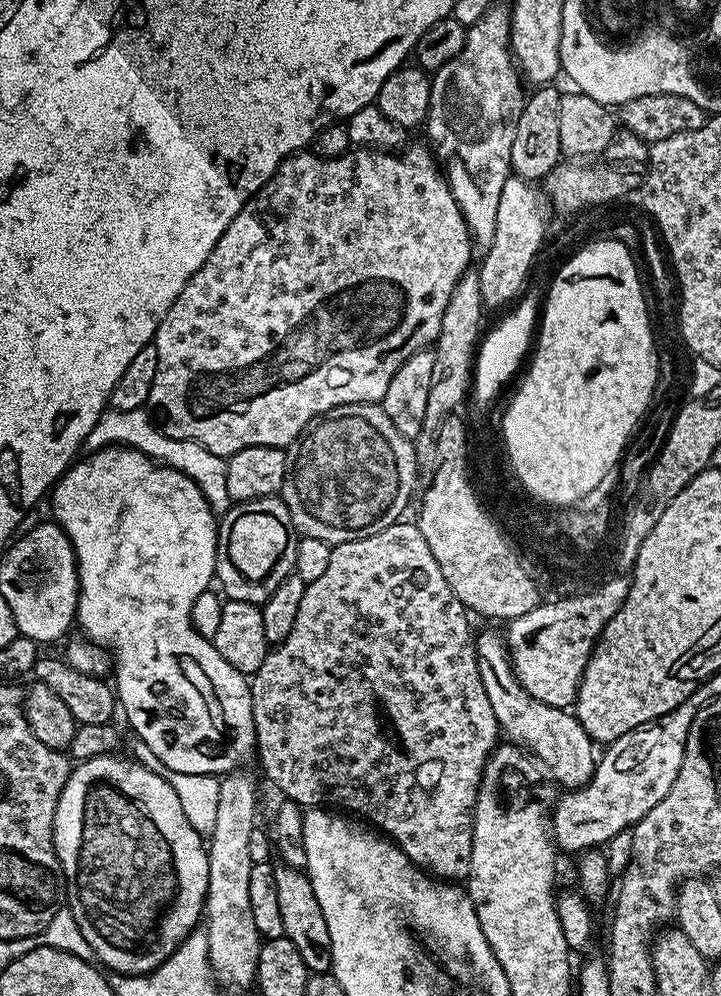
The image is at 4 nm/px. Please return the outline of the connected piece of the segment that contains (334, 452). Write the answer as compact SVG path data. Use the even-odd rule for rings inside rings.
M379 403L343 404L337 408L331 408L328 412L323 412L320 416L315 416L300 431L298 438L292 444L289 444L286 449L282 499L285 506L290 510L290 518L297 533L300 536L318 538L322 542L335 546L342 542L357 540L358 538L370 538L370 534L378 534L382 530L389 528L391 524L397 523L403 517L400 515L408 508L408 499L411 496L413 499L414 493L418 488L418 483L416 484L416 448L412 444L415 443L409 437L400 433L398 426L394 426L394 422L390 422L390 414L386 414L386 410Z

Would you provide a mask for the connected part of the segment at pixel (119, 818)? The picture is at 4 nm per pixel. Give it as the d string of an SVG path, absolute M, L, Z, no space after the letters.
M120 754L95 756L89 760L81 760L69 771L68 781L62 786L58 798L54 822L52 823L52 841L56 857L64 871L66 885L66 904L72 909L74 922L78 922L78 930L82 930L82 938L90 942L93 957L98 958L111 971L125 976L145 976L153 972L186 937L193 932L204 914L204 899L208 893L208 850L205 841L200 841L196 828L191 824L189 813L182 810L182 802L178 802L178 794L174 794L174 786L166 782L158 774L154 774L145 764L135 759L123 760Z

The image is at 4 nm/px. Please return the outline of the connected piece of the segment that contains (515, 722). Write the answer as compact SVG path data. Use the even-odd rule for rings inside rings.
M476 632L476 661L478 674L482 678L482 687L486 690L486 698L490 698L490 706L494 710L494 718L499 724L501 733L511 743L519 744L526 752L532 753L548 770L548 775L564 790L583 788L592 778L596 770L597 757L592 756L594 741L582 730L571 711L554 706L546 706L546 702L538 702L518 682L512 669L505 637L496 632Z

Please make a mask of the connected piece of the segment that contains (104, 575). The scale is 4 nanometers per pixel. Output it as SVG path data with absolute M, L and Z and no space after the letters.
M100 446L95 449L96 452L93 456L88 456L77 459L75 463L69 467L68 471L56 481L54 487L50 492L50 501L52 500L52 512L54 515L55 523L60 525L67 536L68 541L72 543L72 549L76 551L76 573L80 579L80 597L76 603L76 618L75 623L80 624L83 639L90 641L98 648L103 648L110 653L110 664L114 669L114 676L116 672L116 680L114 679L114 691L116 693L116 699L119 707L122 709L122 716L128 719L130 727L136 731L135 735L146 746L150 746L150 750L158 759L164 763L170 770L175 772L181 772L182 774L198 774L199 776L216 776L217 774L227 774L229 772L235 772L241 767L240 764L249 755L250 757L256 750L256 731L254 730L254 718L252 717L252 690L249 681L246 679L245 673L238 671L234 666L230 666L230 662L226 662L226 658L222 658L218 654L215 643L209 637L202 636L196 632L196 629L192 627L192 611L194 610L194 602L198 598L198 594L209 591L210 585L213 583L216 575L216 529L218 527L217 517L214 515L211 506L208 505L208 500L202 494L202 490L197 484L192 481L190 477L184 472L179 472L176 468L169 468L167 466L158 466L157 461L153 460L151 456L146 456L144 453L139 452L137 448L129 448L127 446Z

